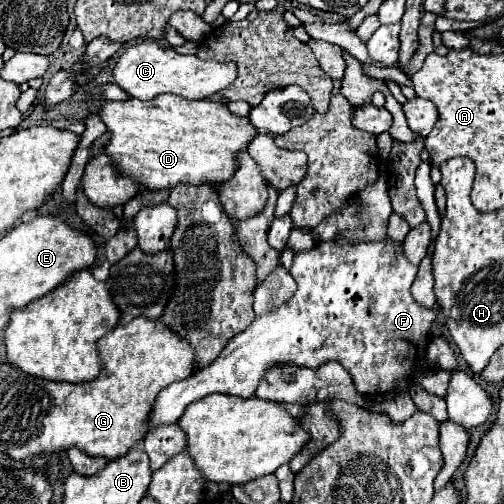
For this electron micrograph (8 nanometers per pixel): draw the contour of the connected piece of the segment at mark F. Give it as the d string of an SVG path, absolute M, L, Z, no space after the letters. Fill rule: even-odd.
M336 238L332 242L318 242L308 252L296 252L294 262L288 270L288 274L298 284L292 298L286 300L274 312L256 316L244 332L240 332L238 336L234 336L234 340L230 340L230 344L222 350L222 354L218 356L218 360L214 360L214 364L196 370L188 380L170 384L166 390L162 390L152 408L150 426L158 428L164 424L178 422L188 404L204 396L210 396L214 392L250 398L254 396L254 388L258 386L266 370L272 364L282 364L282 362L306 368L318 368L334 360L340 362L350 372L356 390L362 396L392 392L400 378L414 376L418 364L424 362L426 346L432 338L430 336L432 324L438 312L438 308L424 308L414 300L410 286L416 278L416 272L418 266L406 260L402 242L396 242L392 238L374 240L374 242L350 242L346 238Z

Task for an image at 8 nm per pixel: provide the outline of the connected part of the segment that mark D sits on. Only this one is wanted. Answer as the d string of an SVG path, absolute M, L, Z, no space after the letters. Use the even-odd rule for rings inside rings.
M176 94L156 96L154 100L142 102L130 98L126 102L106 102L100 108L100 118L112 134L104 152L114 160L116 168L124 176L132 176L142 182L148 190L172 188L174 184L222 184L230 180L238 170L238 154L248 150L248 144L258 136L258 128L252 126L248 116L236 116L226 104L214 100L186 100Z

